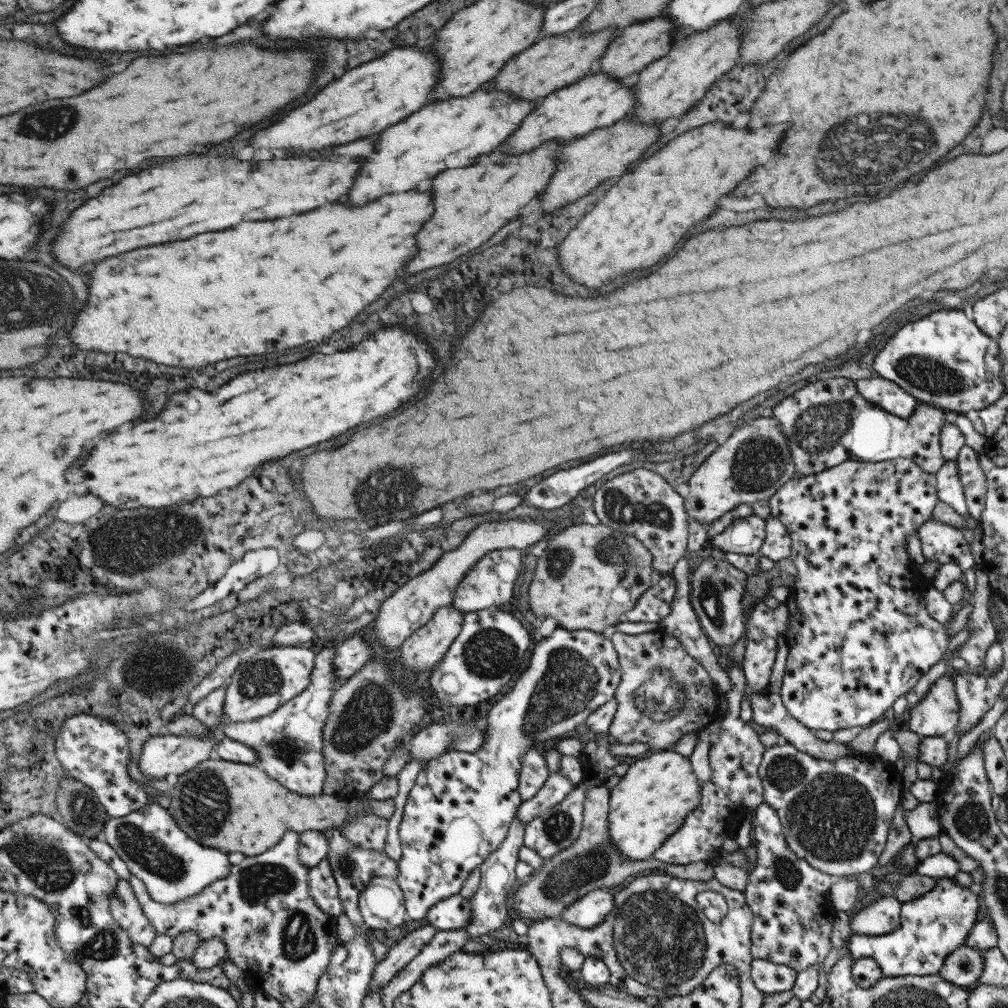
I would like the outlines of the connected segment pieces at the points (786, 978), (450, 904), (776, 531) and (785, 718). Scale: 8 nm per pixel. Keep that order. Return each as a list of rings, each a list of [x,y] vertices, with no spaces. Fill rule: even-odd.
[[[752,959],[750,977],[757,990],[764,994],[773,994],[790,990],[796,977],[796,970],[783,964]]]
[[[457,893],[432,904],[427,911],[426,920],[437,931],[459,930],[468,925],[470,916],[468,899]]]
[[[768,516],[765,521],[765,537],[758,555],[777,563],[790,556],[790,537],[776,518]]]
[[[746,689],[744,692],[744,696],[751,705],[751,723],[758,729],[762,730],[764,728],[770,727],[775,730],[778,734],[781,734],[783,738],[785,738],[785,742],[787,744],[791,744],[791,746],[795,747],[795,750],[799,750],[799,752],[803,752],[805,754],[811,755],[813,758],[820,758],[821,760],[838,760],[844,758],[845,756],[858,756],[865,757],[863,753],[859,752],[859,754],[854,754],[851,749],[848,749],[848,746],[845,743],[837,743],[833,741],[821,741],[815,737],[815,733],[813,730],[809,730],[805,728],[799,721],[791,718],[788,714],[786,714],[785,707],[781,702],[780,696],[778,693],[772,692],[753,692]]]

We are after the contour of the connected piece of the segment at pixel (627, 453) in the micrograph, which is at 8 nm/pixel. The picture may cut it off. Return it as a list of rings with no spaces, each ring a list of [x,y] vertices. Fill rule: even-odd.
[[[621,450],[621,452],[613,452],[613,454],[599,456],[599,458],[595,458],[593,462],[581,464],[581,466],[575,466],[575,468],[569,468],[569,470],[563,470],[563,472],[555,472],[555,474],[551,474],[549,478],[545,478],[545,480],[541,480],[539,484],[535,484],[533,490],[529,490],[529,492],[525,494],[523,502],[537,508],[537,510],[553,510],[559,508],[559,506],[563,506],[563,504],[572,500],[582,489],[585,489],[601,478],[603,474],[611,472],[611,468],[617,468],[617,466],[627,464],[627,462],[633,462],[633,460],[641,460],[643,454],[647,454],[647,452],[645,452],[645,450]]]

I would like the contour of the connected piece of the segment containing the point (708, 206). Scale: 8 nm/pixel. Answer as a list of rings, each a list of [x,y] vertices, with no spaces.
[[[711,122],[673,138],[659,152],[637,164],[633,172],[623,174],[599,204],[575,224],[557,252],[563,270],[579,284],[597,288],[609,278],[655,264],[689,226],[715,208],[719,196],[731,192],[755,166],[771,160],[785,130],[787,124],[771,124],[747,132]]]

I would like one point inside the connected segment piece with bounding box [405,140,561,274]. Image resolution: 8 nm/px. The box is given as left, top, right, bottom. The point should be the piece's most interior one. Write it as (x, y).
(482, 198)

